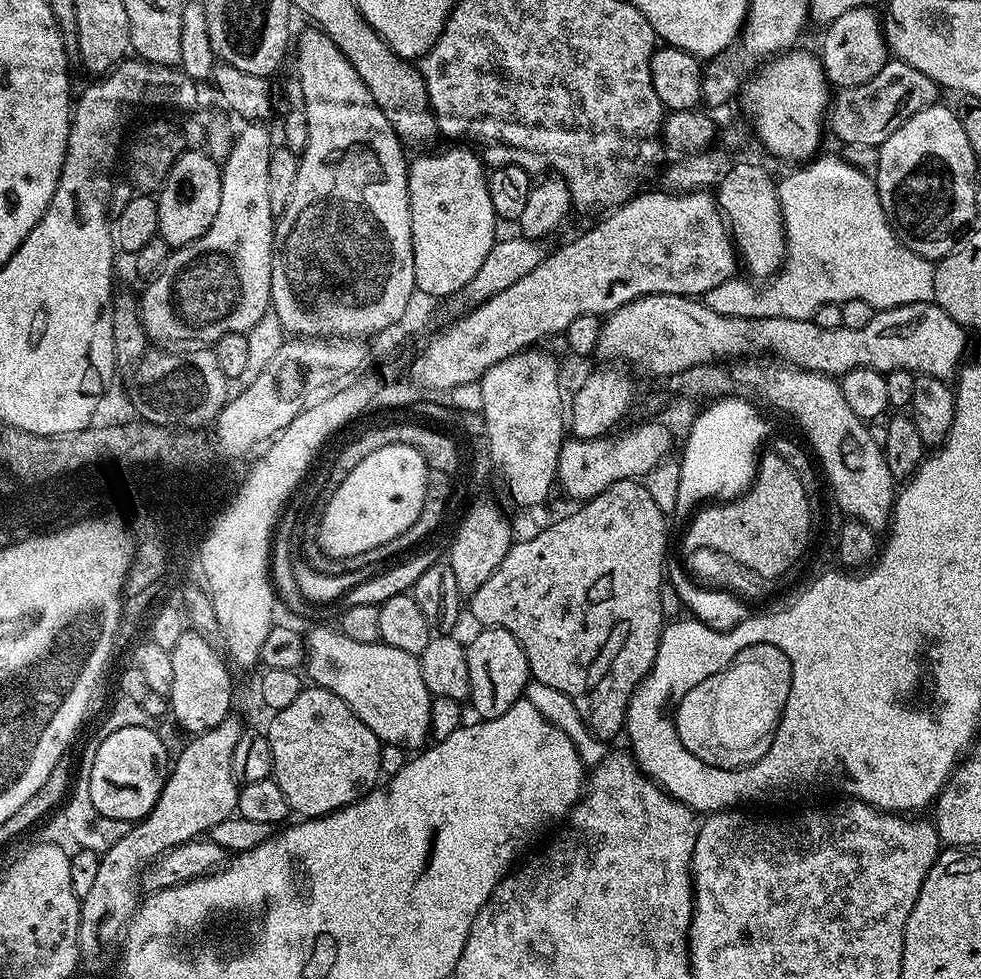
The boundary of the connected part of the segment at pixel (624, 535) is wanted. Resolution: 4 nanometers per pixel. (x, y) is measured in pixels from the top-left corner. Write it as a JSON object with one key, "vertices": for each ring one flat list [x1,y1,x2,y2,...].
{"vertices":[[639,479,614,482,614,486,610,486,592,500,583,501,577,508,580,508,577,512,554,521,549,528,534,533,529,540,517,539,506,554,506,558,502,558,498,570,494,570,494,574,490,574,490,578,486,578,486,582,482,582,480,589,470,597,470,604,472,604,472,616,480,626,504,628,510,634,514,634,528,659,531,679,546,682,546,686,554,686,554,690,562,690,562,694,566,694,566,698,574,702,574,710,582,714,590,731,598,737,609,738,608,736,614,735,619,728,621,731,625,727,630,698,654,666,654,658,658,654,660,645,660,634,666,627,662,614,660,588,666,583,666,557,669,555,667,554,668,524,664,521,667,520,665,512,658,510,654,498,650,498,647,483]]}

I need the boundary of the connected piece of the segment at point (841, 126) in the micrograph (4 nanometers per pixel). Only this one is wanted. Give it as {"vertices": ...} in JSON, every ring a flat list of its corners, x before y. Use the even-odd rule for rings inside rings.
{"vertices":[[895,58,870,78,870,82,862,82,862,86,842,88,835,93,830,104,830,132,833,132,844,144,857,144,860,148,879,149,881,144,898,130,914,114,926,110,937,103,938,85,922,70,914,70,906,62],[837,95,837,96,836,96]]}

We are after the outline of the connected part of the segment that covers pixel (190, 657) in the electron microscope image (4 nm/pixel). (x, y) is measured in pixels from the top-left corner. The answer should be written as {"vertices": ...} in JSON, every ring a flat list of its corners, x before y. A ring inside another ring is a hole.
{"vertices":[[186,630,170,650,174,682,170,693,170,716,185,733,205,732,222,722,232,711,232,678,225,657,216,653,207,635]]}

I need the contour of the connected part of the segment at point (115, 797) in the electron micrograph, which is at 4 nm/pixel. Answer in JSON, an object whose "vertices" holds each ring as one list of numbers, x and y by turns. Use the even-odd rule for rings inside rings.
{"vertices":[[127,726,125,729,111,730,98,743,98,752,94,755,94,764,90,769,89,801,106,818,135,822,144,819,164,788,166,773,170,768,170,759,159,741,155,727]]}

